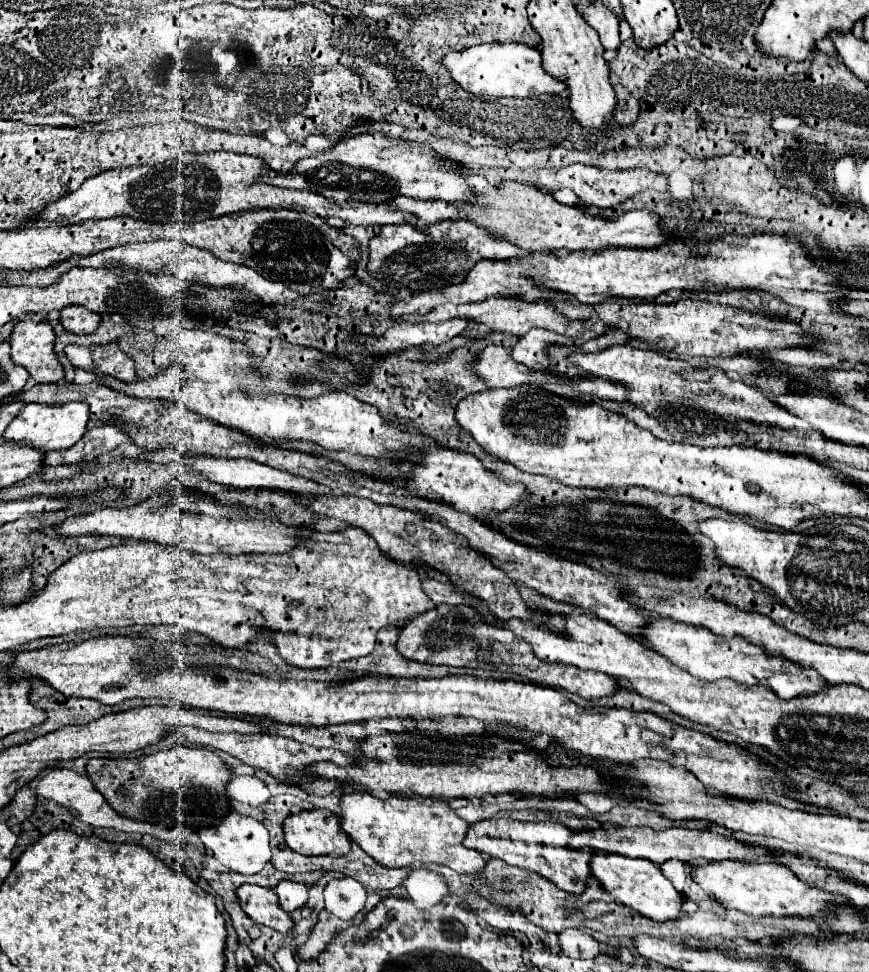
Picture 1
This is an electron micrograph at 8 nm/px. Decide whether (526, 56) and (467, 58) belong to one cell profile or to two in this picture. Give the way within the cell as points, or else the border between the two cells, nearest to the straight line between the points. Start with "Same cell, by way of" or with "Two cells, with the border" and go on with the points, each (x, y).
Same cell, by way of (485, 54)

